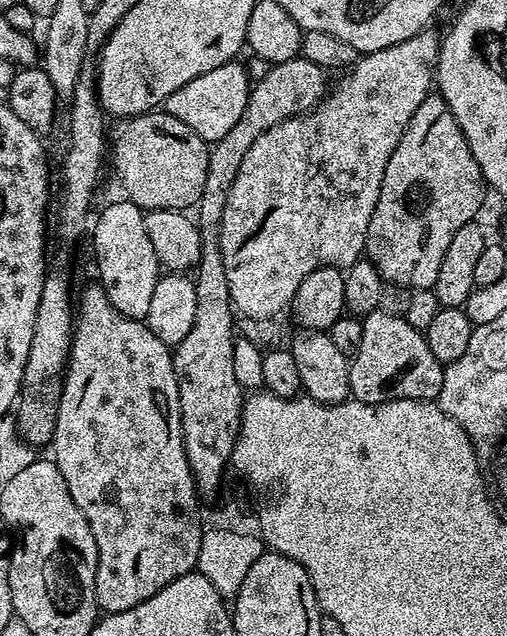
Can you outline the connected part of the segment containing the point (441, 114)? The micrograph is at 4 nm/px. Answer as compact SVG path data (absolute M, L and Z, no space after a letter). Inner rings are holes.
M429 93L418 105L398 149L386 161L378 205L364 235L364 255L378 269L385 284L397 283L412 291L435 288L442 257L462 225L477 218L486 184L470 145L439 93Z

